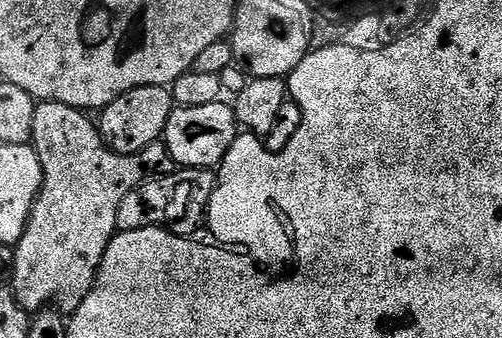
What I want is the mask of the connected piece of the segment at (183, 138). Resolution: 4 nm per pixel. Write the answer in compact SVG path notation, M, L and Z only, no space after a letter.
M220 99L213 103L205 103L205 107L176 107L171 112L161 141L175 160L176 166L214 170L222 163L229 147L241 133L234 108L225 102L226 100Z

